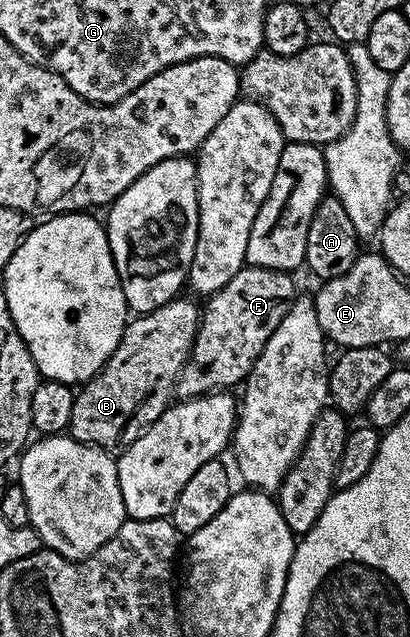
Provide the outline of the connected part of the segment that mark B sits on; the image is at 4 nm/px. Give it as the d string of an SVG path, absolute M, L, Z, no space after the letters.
M178 296L149 314L134 317L126 325L115 352L105 361L100 372L76 391L67 431L68 437L76 442L82 442L84 446L97 446L106 452L120 452L132 444L143 431L148 430L151 424L155 424L155 420L159 420L159 416L171 405L177 377L189 358L197 335L197 326L201 322L199 306L192 302L192 297L185 297Z

